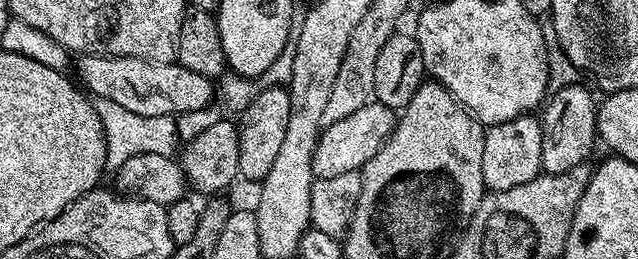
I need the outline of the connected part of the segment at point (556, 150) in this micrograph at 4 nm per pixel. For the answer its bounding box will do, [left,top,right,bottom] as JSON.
[540,82,598,176]

